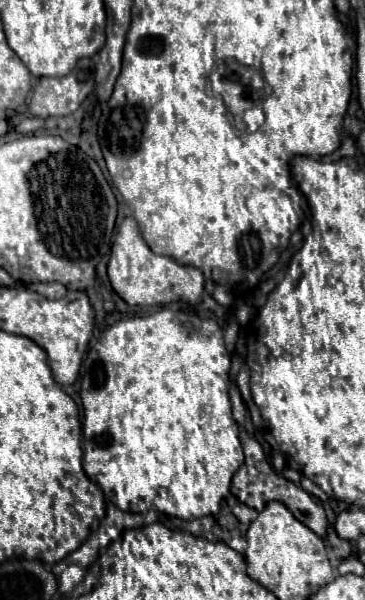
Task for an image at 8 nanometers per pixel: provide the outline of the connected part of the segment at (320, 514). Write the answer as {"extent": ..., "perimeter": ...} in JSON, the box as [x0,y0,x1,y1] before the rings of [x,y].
{"extent":[232,439,328,541],"perimeter":[[[248,439],[244,441],[244,455],[246,455],[246,461],[242,463],[242,467],[236,471],[236,475],[232,477],[232,493],[248,507],[256,509],[256,511],[262,511],[262,505],[268,503],[268,501],[280,501],[284,503],[292,515],[304,523],[306,527],[310,527],[318,537],[322,537],[324,541],[328,539],[328,517],[326,517],[326,511],[320,503],[314,501],[312,495],[308,495],[300,485],[284,479],[282,475],[278,475],[270,463],[266,461],[264,457],[264,451],[260,447],[260,443],[256,439]]]}

